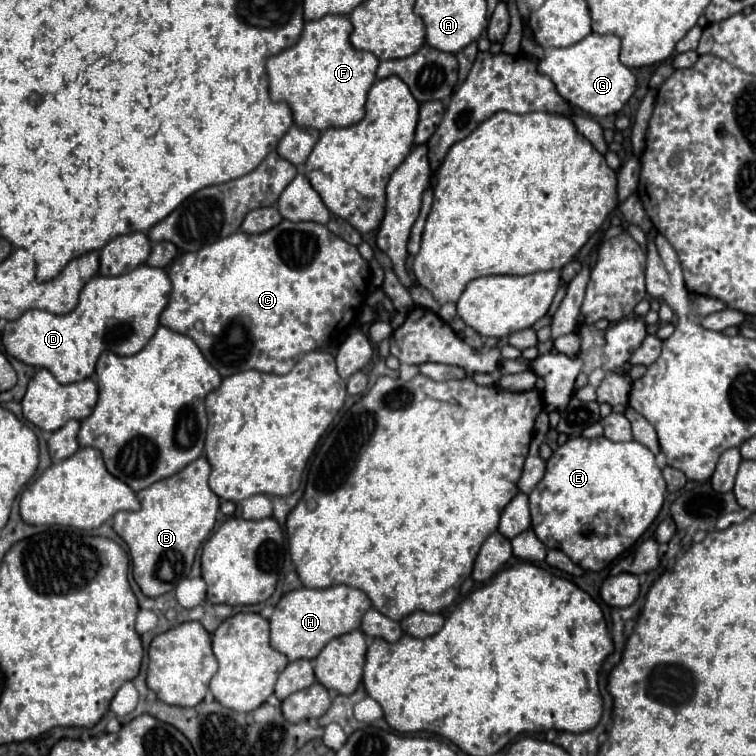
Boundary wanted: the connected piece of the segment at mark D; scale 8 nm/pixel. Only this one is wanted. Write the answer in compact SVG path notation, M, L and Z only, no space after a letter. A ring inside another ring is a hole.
M139 265L117 277L95 275L83 287L73 313L53 315L41 309L25 311L19 319L7 323L3 345L7 353L19 361L49 369L59 383L83 381L95 373L95 363L103 351L135 355L147 345L159 327L159 317L169 303L169 293L171 281L167 271L151 265Z

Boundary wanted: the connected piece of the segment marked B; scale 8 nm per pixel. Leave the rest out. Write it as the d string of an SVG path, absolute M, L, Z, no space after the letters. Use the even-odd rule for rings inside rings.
M199 457L181 473L139 491L139 511L119 511L113 517L115 533L129 545L133 579L147 597L159 597L173 591L177 581L183 581L191 573L199 545L215 527L219 497L207 485L209 473L211 465L207 457Z

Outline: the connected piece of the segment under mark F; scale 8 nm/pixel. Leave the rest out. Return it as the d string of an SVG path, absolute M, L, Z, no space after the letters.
M325 15L317 21L307 21L301 39L267 59L269 97L285 101L293 109L295 125L325 131L329 127L349 127L365 117L365 103L379 59L373 53L353 49L349 35L351 21L345 15Z

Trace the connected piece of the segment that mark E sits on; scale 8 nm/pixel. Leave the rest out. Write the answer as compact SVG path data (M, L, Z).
M575 437L575 439L569 439L565 445L561 445L553 455L551 459L547 461L547 469L545 469L545 477L537 483L537 487L531 491L529 495L529 503L531 503L531 519L533 519L533 531L537 533L537 537L545 543L547 549L559 549L563 551L575 565L581 565L583 569L587 571L601 571L612 564L615 559L620 557L625 551L628 551L639 539L647 527L655 521L655 517L659 515L661 507L663 507L663 501L665 501L665 479L661 475L661 469L657 467L655 463L655 455L641 443L637 441L627 441L627 443L615 443L615 441L609 441L607 437L595 437L595 439L585 439L585 437Z

